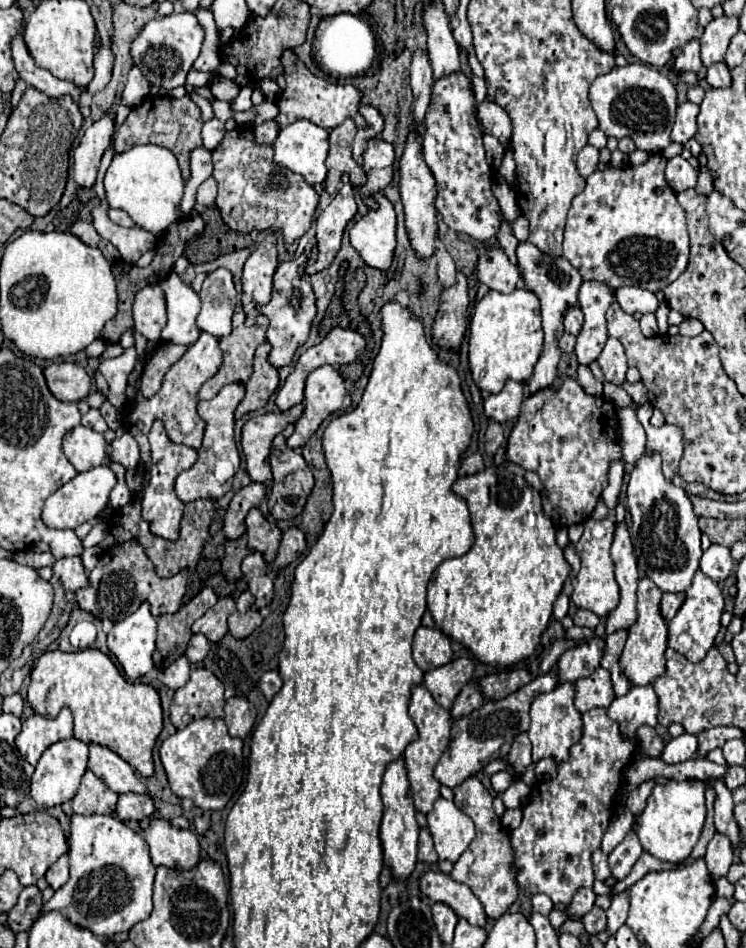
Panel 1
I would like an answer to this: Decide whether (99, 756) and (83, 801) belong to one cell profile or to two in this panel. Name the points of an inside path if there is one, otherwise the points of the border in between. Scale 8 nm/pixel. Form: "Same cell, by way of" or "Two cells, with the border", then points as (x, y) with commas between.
Two cells, with the border (87, 769), (100, 778), (110, 790), (119, 795)

